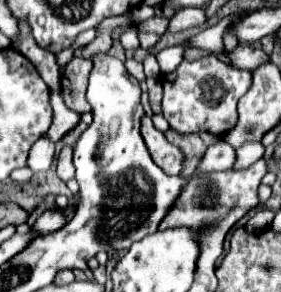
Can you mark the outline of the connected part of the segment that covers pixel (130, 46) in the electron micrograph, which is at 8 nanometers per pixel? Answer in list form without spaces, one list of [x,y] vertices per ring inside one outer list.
[[[126,30],[122,36],[120,36],[120,44],[124,50],[136,50],[140,46],[138,42],[138,36],[136,36],[136,30]]]

